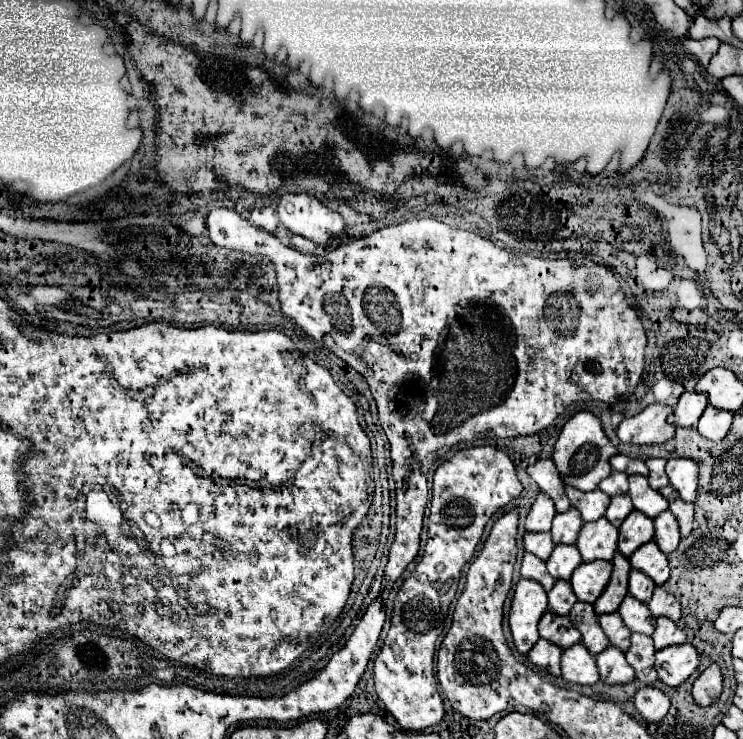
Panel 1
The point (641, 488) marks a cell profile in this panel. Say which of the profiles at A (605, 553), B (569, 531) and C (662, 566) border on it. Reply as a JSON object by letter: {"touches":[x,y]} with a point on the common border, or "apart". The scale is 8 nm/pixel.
{"A":"apart","B":"apart","C":"apart"}

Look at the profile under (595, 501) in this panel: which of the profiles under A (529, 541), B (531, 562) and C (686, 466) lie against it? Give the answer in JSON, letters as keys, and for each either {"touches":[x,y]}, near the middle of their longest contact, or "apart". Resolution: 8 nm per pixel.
{"A":"apart","B":"apart","C":"apart"}

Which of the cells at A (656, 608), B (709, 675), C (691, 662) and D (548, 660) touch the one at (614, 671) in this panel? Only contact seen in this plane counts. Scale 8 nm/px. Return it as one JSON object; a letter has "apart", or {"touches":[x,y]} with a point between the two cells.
{"A":"apart","B":"apart","C":"apart","D":"apart"}

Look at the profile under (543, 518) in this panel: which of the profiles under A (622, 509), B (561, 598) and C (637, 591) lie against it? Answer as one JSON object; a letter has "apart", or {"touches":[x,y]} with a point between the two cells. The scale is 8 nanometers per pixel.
{"A":"apart","B":"apart","C":"apart"}

